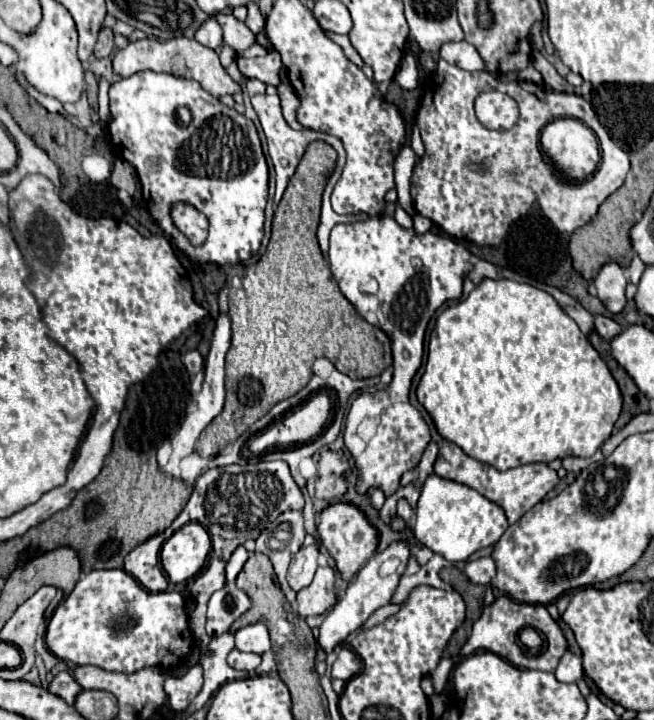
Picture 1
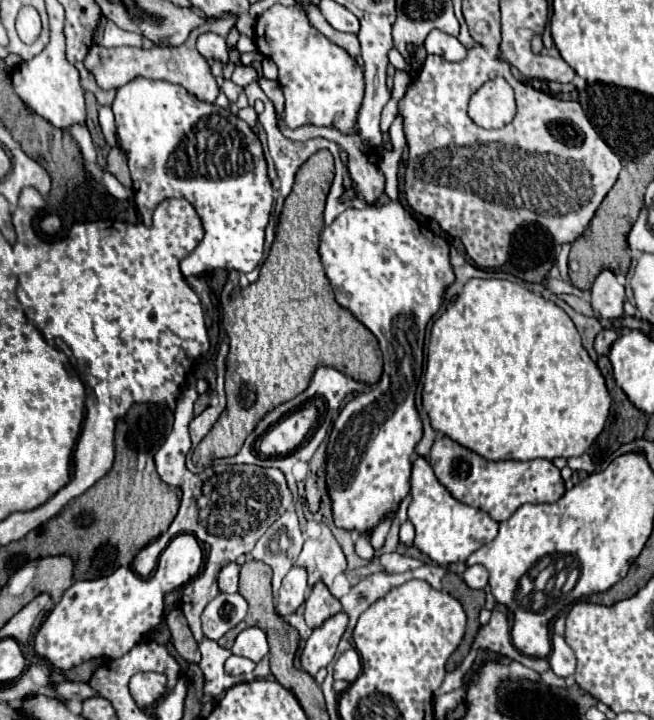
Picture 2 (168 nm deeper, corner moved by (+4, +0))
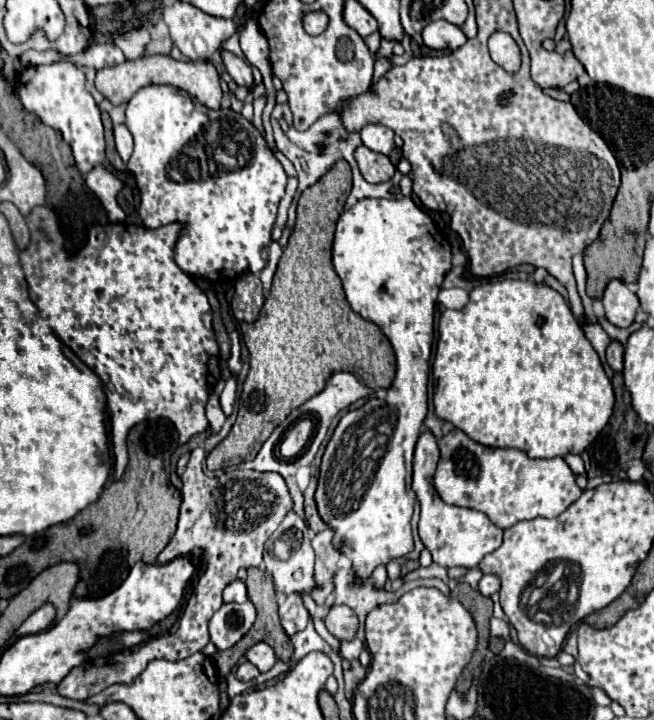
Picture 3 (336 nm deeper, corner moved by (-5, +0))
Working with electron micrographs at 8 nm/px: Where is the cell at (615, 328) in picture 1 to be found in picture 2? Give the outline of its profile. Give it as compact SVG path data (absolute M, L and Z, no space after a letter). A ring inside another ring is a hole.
M603 329L603 331L597 335L597 339L595 339L595 351L597 351L597 355L607 355L615 339L617 339L617 333L615 333L615 331Z

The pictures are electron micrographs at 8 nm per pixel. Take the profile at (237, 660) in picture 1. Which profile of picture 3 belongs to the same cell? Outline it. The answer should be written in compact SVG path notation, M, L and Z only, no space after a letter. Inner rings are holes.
M248 661L240 663L238 669L236 669L236 677L238 677L240 681L252 681L252 679L256 679L258 675L260 675L260 671L258 671L252 663L248 663Z

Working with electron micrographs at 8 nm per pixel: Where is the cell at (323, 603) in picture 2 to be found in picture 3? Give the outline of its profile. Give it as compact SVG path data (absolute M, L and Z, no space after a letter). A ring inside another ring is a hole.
M332 605L328 615L324 617L326 629L338 639L354 639L358 629L356 613L346 605Z

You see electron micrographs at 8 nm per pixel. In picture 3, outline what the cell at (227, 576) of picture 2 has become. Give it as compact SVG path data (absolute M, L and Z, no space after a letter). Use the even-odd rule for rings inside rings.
M234 579L226 589L224 589L224 603L228 601L236 601L236 603L244 603L248 599L246 595L246 585L240 579Z

